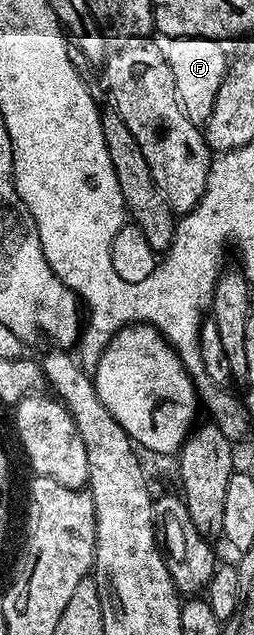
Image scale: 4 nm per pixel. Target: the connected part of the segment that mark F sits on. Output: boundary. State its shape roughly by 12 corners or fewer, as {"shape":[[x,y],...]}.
{"shape":[[161,37],[186,116],[203,127],[228,75],[225,43]]}

